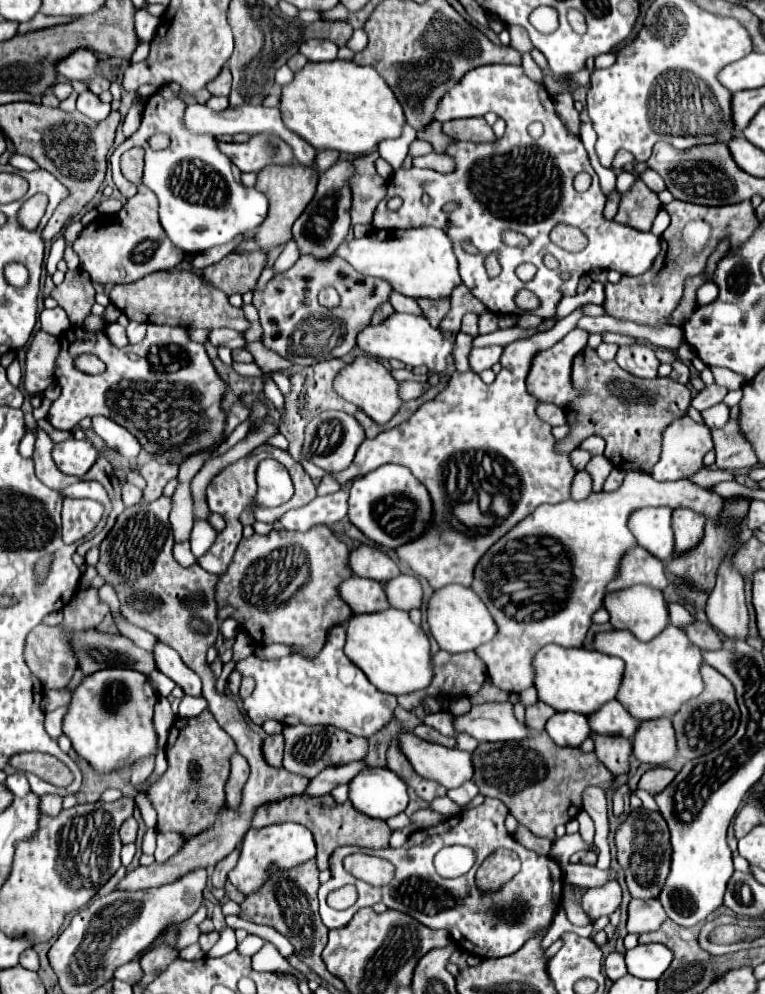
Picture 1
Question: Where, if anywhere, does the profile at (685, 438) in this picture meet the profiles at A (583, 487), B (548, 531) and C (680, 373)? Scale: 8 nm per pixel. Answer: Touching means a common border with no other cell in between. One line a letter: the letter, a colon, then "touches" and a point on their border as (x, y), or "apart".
A: apart
B: touches (666, 479)
C: apart

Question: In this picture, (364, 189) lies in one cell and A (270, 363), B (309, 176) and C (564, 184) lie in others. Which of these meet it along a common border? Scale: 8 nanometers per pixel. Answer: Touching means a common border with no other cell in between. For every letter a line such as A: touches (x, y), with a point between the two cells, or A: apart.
A: apart
B: apart
C: touches (379, 202)

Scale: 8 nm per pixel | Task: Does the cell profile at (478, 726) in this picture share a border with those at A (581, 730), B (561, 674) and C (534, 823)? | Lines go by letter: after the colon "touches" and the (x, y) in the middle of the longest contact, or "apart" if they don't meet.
A: apart
B: apart
C: touches (505, 741)

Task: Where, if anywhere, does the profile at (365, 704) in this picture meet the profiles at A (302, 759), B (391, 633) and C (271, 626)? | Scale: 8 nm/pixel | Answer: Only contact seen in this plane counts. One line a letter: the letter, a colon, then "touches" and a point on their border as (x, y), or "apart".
A: touches (326, 725)
B: touches (362, 670)
C: touches (322, 645)

